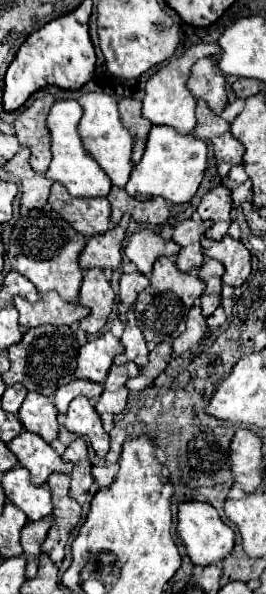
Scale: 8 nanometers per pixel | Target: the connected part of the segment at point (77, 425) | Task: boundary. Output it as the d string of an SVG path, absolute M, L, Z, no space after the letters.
M77 396L69 404L63 426L69 432L85 436L91 442L91 446L99 458L103 458L109 452L109 434L103 430L103 422L101 422L99 414L95 412L95 408L91 406L91 402L85 396Z

